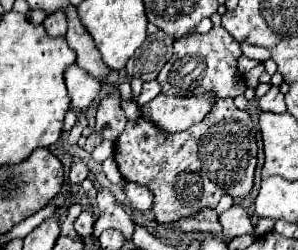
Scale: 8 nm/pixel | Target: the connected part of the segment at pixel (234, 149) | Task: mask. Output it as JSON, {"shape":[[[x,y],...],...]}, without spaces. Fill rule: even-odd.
{"shape":[[[231,97],[219,99],[201,123],[177,135],[161,135],[157,127],[153,127],[153,123],[143,121],[145,119],[137,119],[137,123],[127,123],[125,131],[115,141],[115,161],[127,181],[135,181],[153,193],[155,199],[151,211],[159,223],[171,223],[179,217],[191,217],[205,207],[215,209],[223,195],[243,199],[251,193],[253,173],[257,165],[257,127],[247,111],[235,107]]]}

